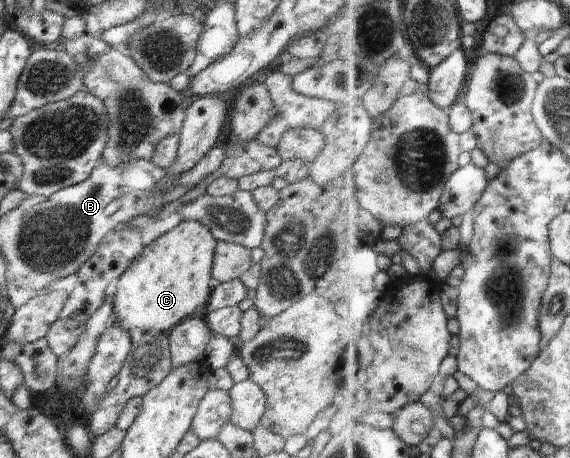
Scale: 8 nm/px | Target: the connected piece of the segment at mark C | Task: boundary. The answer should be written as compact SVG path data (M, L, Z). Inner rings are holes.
M183 221L144 246L111 291L116 323L127 332L138 328L144 333L168 333L195 310L206 306L212 293L209 280L217 243L206 226Z

